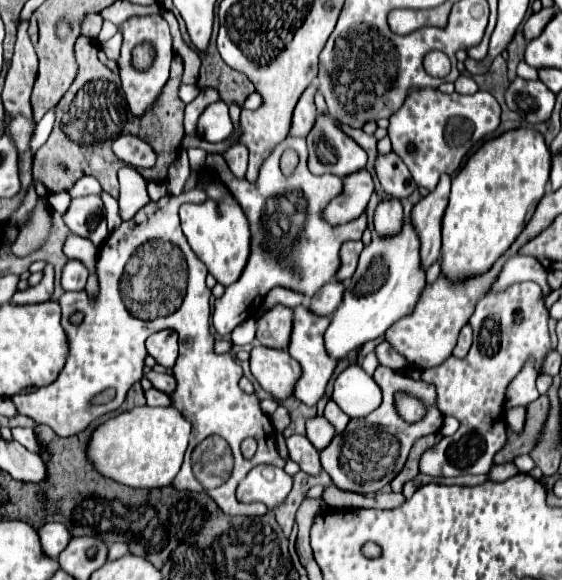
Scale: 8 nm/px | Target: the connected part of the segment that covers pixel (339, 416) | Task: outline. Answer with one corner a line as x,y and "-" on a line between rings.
328,401
326,403
326,409
324,409
324,417
334,425
334,429
338,431
338,433
342,433
344,429
346,429
346,425
348,425
348,421
350,421
350,417
334,403
334,401

